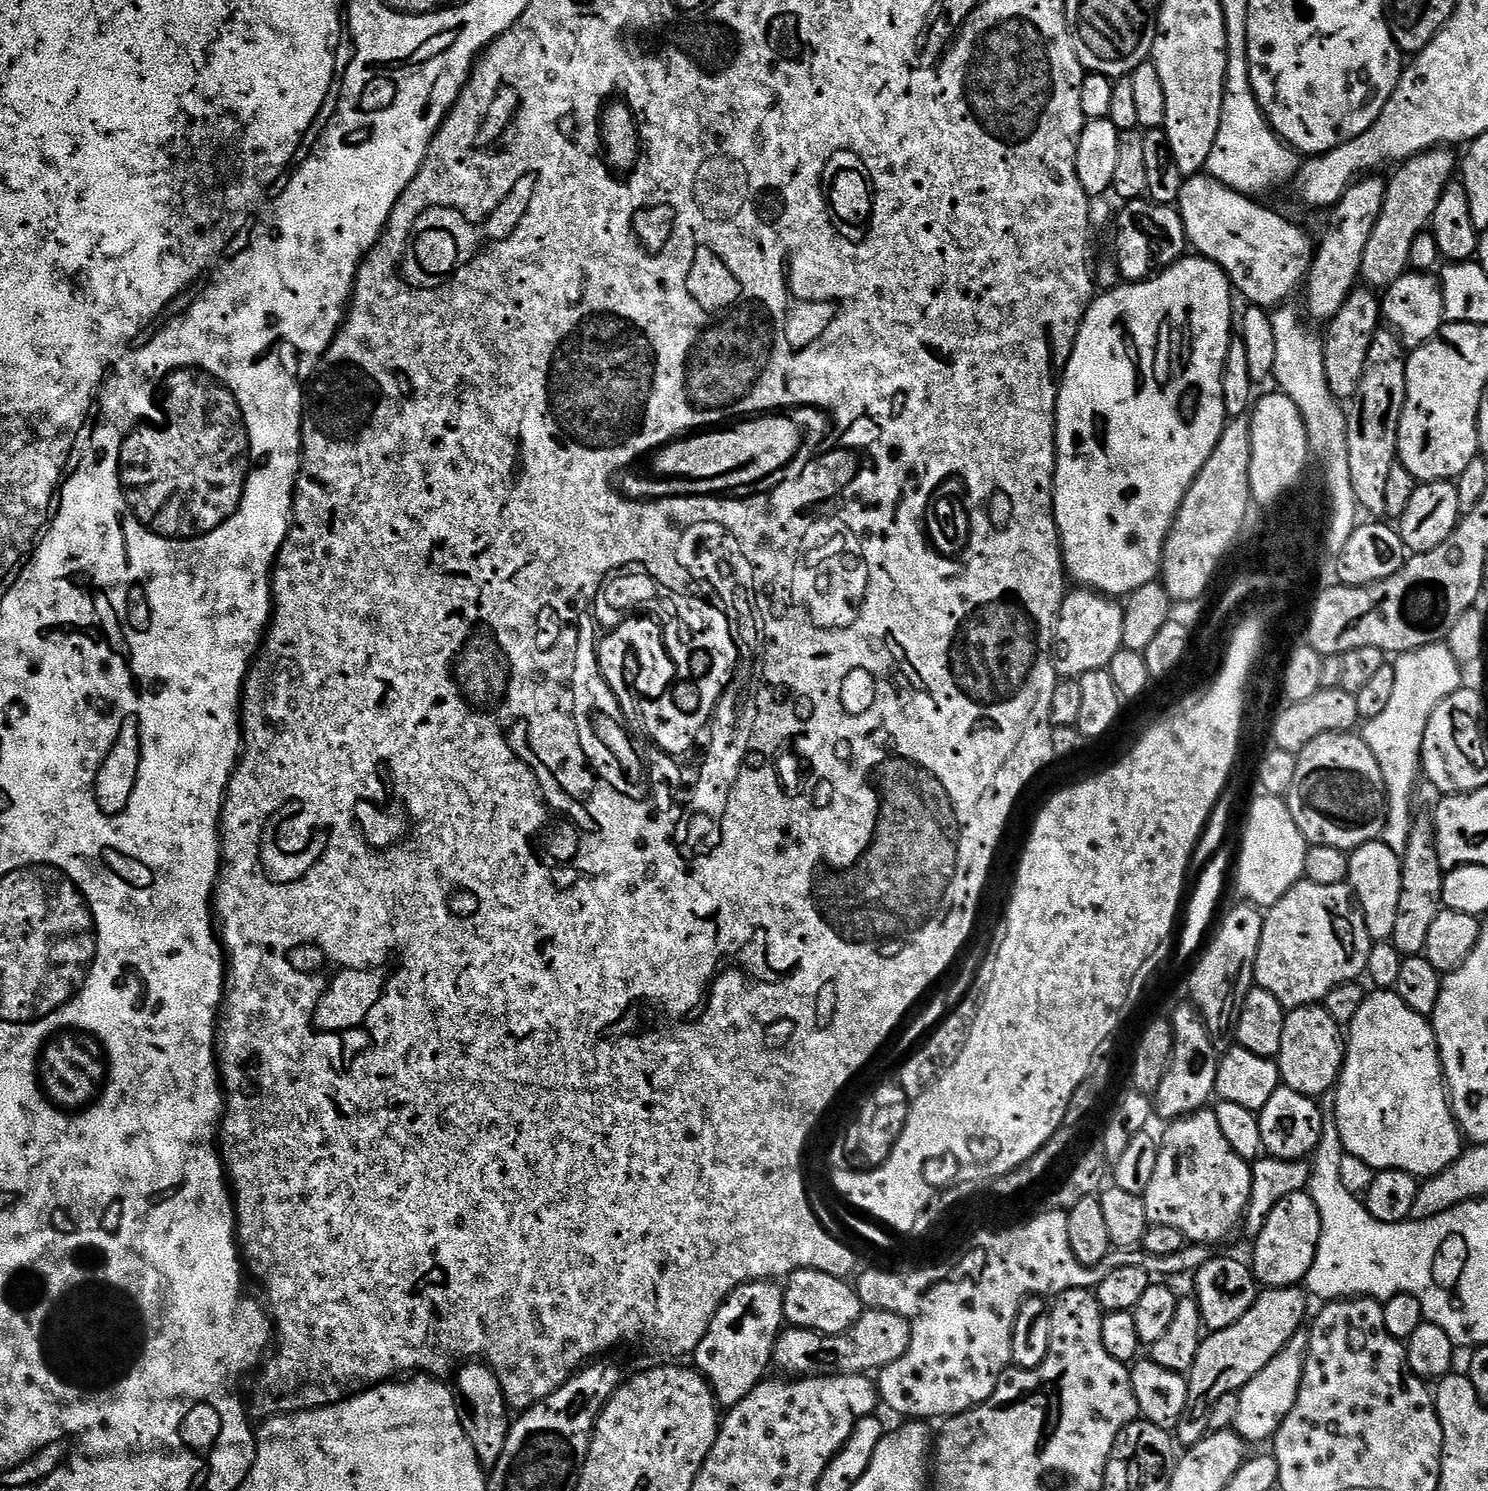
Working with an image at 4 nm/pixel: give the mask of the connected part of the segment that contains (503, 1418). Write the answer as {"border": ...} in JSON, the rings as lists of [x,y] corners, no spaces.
{"border":[[[468,1362],[455,1373],[454,1391],[460,1406],[460,1425],[466,1430],[466,1438],[474,1446],[481,1464],[490,1470],[502,1458],[502,1450],[506,1450],[508,1431],[512,1429],[510,1409],[502,1386],[492,1369],[483,1362]]]}

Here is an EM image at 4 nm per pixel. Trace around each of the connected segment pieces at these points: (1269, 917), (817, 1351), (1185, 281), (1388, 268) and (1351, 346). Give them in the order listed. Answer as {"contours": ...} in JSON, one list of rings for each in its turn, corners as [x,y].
{"contours":[[[[1305,878],[1293,886],[1277,904],[1267,909],[1256,959],[1254,984],[1274,994],[1274,998],[1278,998],[1286,1010],[1320,1004],[1330,994],[1330,990],[1361,979],[1360,975],[1367,970],[1372,960],[1372,948],[1374,941],[1366,930],[1366,918],[1351,884],[1345,882],[1334,886],[1318,886],[1318,882],[1310,882]]],[[[874,1308],[864,1311],[859,1322],[841,1336],[823,1336],[820,1332],[794,1327],[781,1331],[776,1341],[774,1364],[784,1371],[781,1373],[792,1378],[872,1374],[898,1362],[898,1358],[906,1354],[911,1341],[912,1327],[906,1318]]],[[[1185,255],[1184,259],[1179,260],[1178,263],[1157,272],[1155,276],[1147,280],[1124,282],[1121,285],[1121,288],[1116,288],[1113,292],[1106,293],[1105,296],[1103,294],[1097,295],[1093,299],[1092,304],[1088,308],[1088,313],[1084,316],[1074,350],[1070,354],[1070,362],[1066,366],[1063,376],[1060,378],[1060,393],[1058,394],[1058,402],[1056,403],[1056,473],[1054,474],[1054,490],[1052,491],[1052,497],[1054,498],[1054,518],[1060,531],[1060,549],[1064,551],[1065,573],[1071,579],[1073,576],[1077,580],[1075,583],[1079,587],[1091,588],[1093,592],[1098,592],[1100,595],[1109,598],[1127,598],[1132,595],[1132,592],[1142,586],[1157,583],[1158,577],[1161,575],[1164,567],[1164,547],[1168,541],[1169,534],[1172,532],[1172,524],[1176,520],[1178,510],[1182,506],[1182,502],[1186,498],[1186,494],[1192,484],[1198,478],[1200,471],[1206,466],[1206,462],[1210,456],[1214,454],[1214,450],[1224,433],[1225,423],[1229,419],[1228,411],[1224,405],[1224,395],[1222,394],[1222,374],[1224,373],[1224,363],[1226,362],[1228,348],[1234,339],[1234,316],[1232,320],[1232,296],[1234,297],[1234,289],[1230,281],[1228,281],[1228,275],[1215,262],[1207,260],[1202,255]]],[[[1447,147],[1430,148],[1419,156],[1411,156],[1387,181],[1382,214],[1370,242],[1366,242],[1366,254],[1360,271],[1363,283],[1376,290],[1389,288],[1393,282],[1410,268],[1410,248],[1414,238],[1431,225],[1432,215],[1448,184],[1453,183],[1452,171],[1457,171],[1458,156]]],[[[1357,286],[1342,304],[1342,310],[1327,323],[1328,336],[1323,337],[1326,382],[1337,400],[1347,402],[1351,396],[1353,399],[1359,393],[1362,372],[1366,370],[1366,356],[1370,354],[1370,344],[1374,342],[1374,334],[1380,327],[1382,327],[1382,300],[1368,286]]]]}

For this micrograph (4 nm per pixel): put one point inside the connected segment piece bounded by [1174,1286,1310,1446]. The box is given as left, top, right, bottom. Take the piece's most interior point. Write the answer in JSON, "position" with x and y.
{"position":[1227,1359]}

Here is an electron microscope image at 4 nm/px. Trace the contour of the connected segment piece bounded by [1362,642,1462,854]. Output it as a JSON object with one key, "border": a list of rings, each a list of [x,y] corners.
{"border":[[[1444,642],[1399,653],[1394,660],[1394,695],[1386,711],[1363,725],[1362,735],[1366,746],[1370,746],[1370,754],[1378,758],[1382,778],[1386,778],[1388,821],[1382,839],[1395,852],[1403,854],[1410,842],[1414,823],[1412,799],[1416,796],[1416,779],[1422,776],[1420,755],[1430,714],[1434,714],[1445,698],[1460,689],[1460,672],[1462,665]]]}

